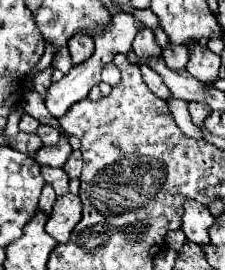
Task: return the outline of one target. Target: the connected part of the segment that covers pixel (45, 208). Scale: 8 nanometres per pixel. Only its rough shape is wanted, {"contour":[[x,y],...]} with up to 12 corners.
{"contour":[[44,185],[38,209],[50,215],[56,193],[50,185]]}

